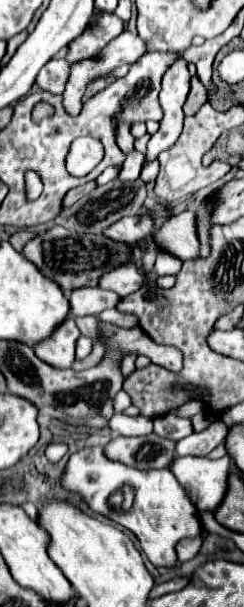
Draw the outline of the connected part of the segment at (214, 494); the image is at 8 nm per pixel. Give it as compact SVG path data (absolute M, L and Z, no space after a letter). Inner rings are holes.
M228 455L216 461L208 457L178 457L172 463L170 471L200 513L214 513L220 507L228 489L228 467Z

